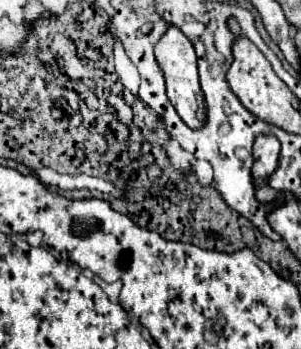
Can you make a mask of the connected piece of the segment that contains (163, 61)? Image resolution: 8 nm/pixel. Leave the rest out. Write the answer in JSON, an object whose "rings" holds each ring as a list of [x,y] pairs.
{"rings":[[[169,27],[167,33],[159,39],[159,43],[155,45],[155,57],[159,67],[165,73],[165,83],[167,83],[167,97],[171,101],[171,105],[175,107],[177,115],[191,127],[191,129],[199,129],[205,119],[205,97],[203,91],[199,87],[199,75],[197,75],[197,55],[193,49],[193,43],[185,37],[185,33],[177,27]]]}

